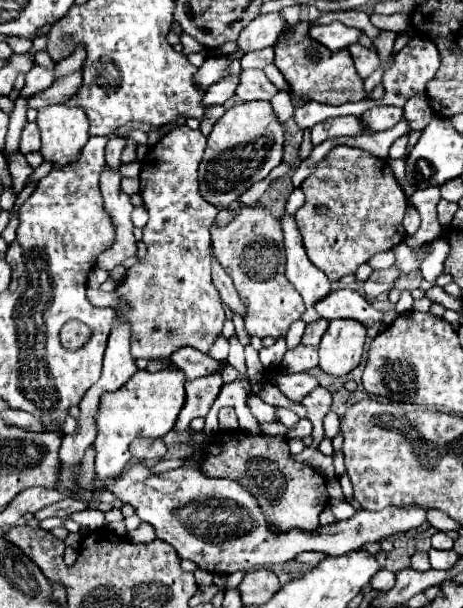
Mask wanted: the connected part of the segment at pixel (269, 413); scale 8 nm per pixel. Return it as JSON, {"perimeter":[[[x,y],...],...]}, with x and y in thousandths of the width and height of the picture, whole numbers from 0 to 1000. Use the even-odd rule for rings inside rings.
{"perimeter":[[[538,653],[533,656],[533,669],[542,673],[542,679],[555,686],[559,696],[590,696],[598,692],[598,683],[594,683],[594,669],[568,663],[559,653]]]}

